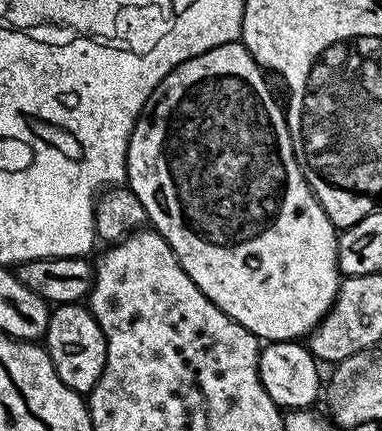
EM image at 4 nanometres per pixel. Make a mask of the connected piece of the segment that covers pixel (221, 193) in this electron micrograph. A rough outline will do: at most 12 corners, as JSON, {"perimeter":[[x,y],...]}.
{"perimeter":[[241,40],[152,91],[126,181],[220,311],[297,341],[339,230]]}

